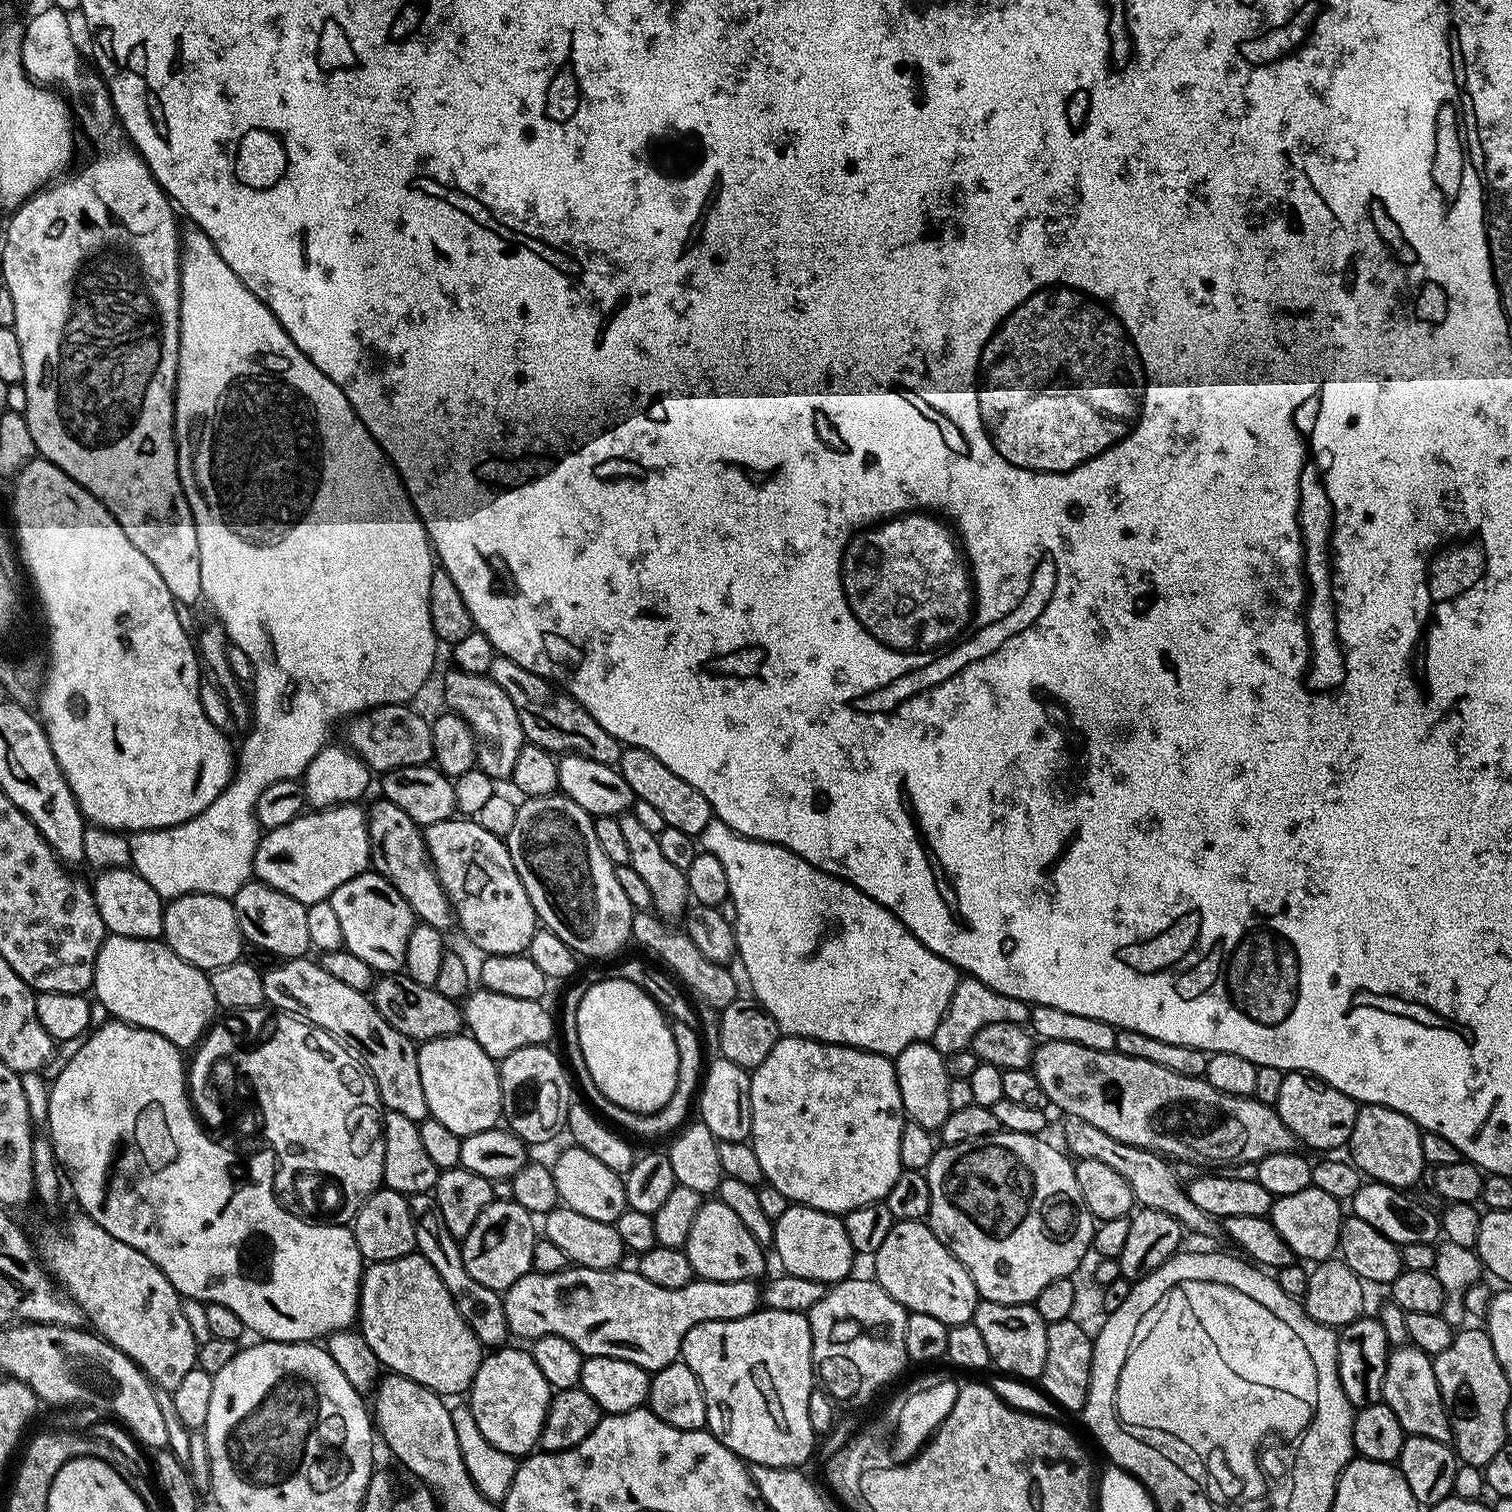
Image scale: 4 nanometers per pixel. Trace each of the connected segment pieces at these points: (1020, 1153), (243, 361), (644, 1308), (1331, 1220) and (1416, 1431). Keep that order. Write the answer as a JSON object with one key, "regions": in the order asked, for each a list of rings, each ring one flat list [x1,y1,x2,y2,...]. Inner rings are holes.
{"regions":[[[1003,1130,937,1147,926,1170,930,1182,930,1210,926,1223,938,1242,966,1266,970,1278,974,1278,980,1300,1032,1304,1050,1282,1071,1277,1071,1272,1090,1252,1094,1218,1086,1202,1082,1202,1073,1161,1061,1152,1040,1136]],[[188,226,188,228,185,227,183,229,182,247,180,249,180,349,178,350,178,374,176,375,176,461,178,462,178,474,182,482,182,490,186,494,186,502,190,506,190,514,194,518,194,526,198,530,198,554,202,558,203,599,205,601,208,599,209,606,216,611,215,619,224,627,224,633,228,635,235,651,237,648,252,663,252,668,256,671,256,704,254,700,256,729,245,738,244,749,241,752,239,749,238,759,235,761,232,773,232,781,222,790,222,794,218,794,218,798,214,798,214,802,210,802,210,806,206,806,206,810,202,810,202,814,198,814,186,822,175,824,169,828,155,828,149,832,135,833,130,840,130,864,138,875,146,878,146,882,150,882,150,886,154,886,154,890,161,898,175,898,185,896,191,892,231,898,234,894,238,894,238,890,242,890,245,882,253,879,254,876,252,863,254,862,254,854,258,850,262,835,261,826,256,820,256,803,258,798,262,798,262,790,266,790,266,786,274,786,274,782,300,780,304,775,306,766,310,766,314,754,318,754,318,750,322,750,329,743,330,737,328,735,331,734,332,727,340,719,343,721,345,718,351,718,359,713,366,712,370,708,381,708,383,704,408,704,419,694,420,687,431,678,432,667,436,664,436,647,438,647,438,641,434,634,434,626,430,618,430,578,432,577,432,569,434,567,434,553,432,544,428,540,428,531,424,528,420,515,416,513,416,507,412,505,412,500,408,496,408,491,404,488,404,483,400,481,400,475,396,472,396,467,384,455,383,450,380,448,380,443,370,434,370,430,366,430,366,426,356,417,354,406,350,406,346,394,342,394,339,386,334,382,330,382,330,378,326,378,326,374,322,374,322,370,318,370,318,366,314,366,314,362,310,362,310,358,306,358,306,354,302,354,302,350,298,350,298,346,292,341,290,334,286,334,286,330,280,325,278,318,245,286,242,278,238,278,238,274,234,274,234,270,230,270,230,266,226,266,226,262,222,262,222,254,218,254,214,242,210,242,207,234,201,232,195,226]],[[565,1266,562,1271,554,1274,527,1272,503,1293,509,1333,513,1337,521,1336,525,1342,543,1336,566,1338,566,1342,574,1342,576,1349,583,1352,585,1357,622,1358,626,1362,634,1362,634,1366,642,1366,649,1374,655,1374,659,1368,677,1363,682,1342,694,1326,707,1320,746,1318,754,1314,762,1304,762,1288,756,1280,718,1282,693,1278,689,1284,678,1290,662,1290,662,1286,646,1282,646,1278,642,1278,635,1270,620,1271]],[[1310,1187,1298,1190,1298,1194,1286,1194,1273,1199,1270,1219,1274,1230,1282,1234,1282,1242,1290,1246,1293,1257,1301,1261,1327,1260,1337,1251,1340,1242,1341,1201,1330,1198,1323,1190]],[[1393,1347,1388,1354,1382,1400,1390,1406,1390,1410,1394,1410,1394,1418,1398,1418,1408,1436,1434,1438,1448,1444,1452,1439,1452,1423,1448,1420,1448,1412,1438,1390,1438,1378,1434,1378,1432,1361,1433,1357,1421,1348]]]}

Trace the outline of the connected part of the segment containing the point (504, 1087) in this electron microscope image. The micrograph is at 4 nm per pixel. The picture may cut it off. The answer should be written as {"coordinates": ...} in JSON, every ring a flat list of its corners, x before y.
{"coordinates":[[531,1044,529,1048,514,1050,514,1054,505,1056,498,1064,503,1119,505,1121,508,1119,507,1127,528,1146,550,1143,559,1132,565,1131,568,1123,568,1106,573,1099,572,1084,568,1081,568,1072,564,1069,563,1062,550,1049,548,1046]]}

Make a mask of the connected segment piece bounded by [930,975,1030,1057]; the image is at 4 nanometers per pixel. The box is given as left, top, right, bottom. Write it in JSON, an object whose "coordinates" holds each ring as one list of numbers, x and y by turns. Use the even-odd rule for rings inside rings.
{"coordinates":[[965,975,954,990,954,998,950,998,950,1006,946,1010,946,1014,942,1018,942,1022,938,1022,938,1030,934,1030,931,1043,944,1057,948,1057,955,1052,967,1052,971,1049,972,1040,978,1034,978,1030,982,1030,988,1024,1003,1026,1003,1024,1020,1024,1016,1026,1024,1026,1029,1023,1030,1008,1023,1000,1018,998,1010,998,1006,994,998,994,998,990,994,990,990,986,986,986,982,981,975,980,972,976]]}

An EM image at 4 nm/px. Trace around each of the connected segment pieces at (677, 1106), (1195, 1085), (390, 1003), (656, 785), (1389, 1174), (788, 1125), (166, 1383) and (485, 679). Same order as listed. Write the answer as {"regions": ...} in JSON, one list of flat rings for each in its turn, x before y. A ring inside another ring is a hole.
{"regions":[[[675,1022,671,1025,671,1029,676,1048,680,1052,678,1082,676,1083,674,1094,670,1094,670,1102,666,1102,666,1106,662,1106,662,1110,658,1110,657,1112,631,1112,614,1102,610,1102,610,1098,606,1098,606,1094,602,1094,598,1090,598,1086,594,1086,591,1082,585,1083,584,1092,588,1095,586,1097,587,1103,609,1125,615,1126,625,1133,633,1132,636,1136,664,1136,667,1132,673,1131,672,1133,675,1133,689,1119,689,1117,687,1118,688,1107,693,1107,694,1097,697,1095,698,1085,702,1080,702,1065,705,1063,704,1056,706,1057,706,1052,702,1047,701,1033,696,1028,686,1026,686,1022],[700,1063,702,1063,701,1068],[684,1092,689,1092,691,1096,684,1096]],[[1045,1040,1035,1045,1032,1054,1030,1070,1038,1078,1053,1109,1061,1108,1065,1117,1098,1126,1102,1134,1110,1134,1110,1138,1123,1144,1158,1152,1173,1161,1227,1166,1256,1164,1270,1154,1293,1151,1292,1132,1273,1105,1258,1102,1252,1096,1226,1094,1207,1078,1174,1074,1174,1070,1166,1070,1166,1066,1158,1066,1158,1062,1146,1062,1146,1058,1130,1058,1117,1051,1090,1050,1090,1046,1078,1046,1074,1042]],[[407,974,381,975,370,989,370,999,382,1018,413,1042,455,1036,465,1027,464,1013,457,1001,438,994,435,986,414,982]],[[625,747,620,753,618,770,622,778,630,786,633,797,642,802,650,802,650,806,655,806,662,813,665,825,674,830,682,830,682,834,690,834,692,837,699,837,702,830,706,830,706,822,714,819,714,813,710,802,690,782,678,778,674,770,662,766,654,754,650,754,641,748]],[[1360,1104,1357,1107,1354,1134,1348,1139,1347,1147,1352,1148,1351,1163,1369,1181,1377,1184,1408,1190,1426,1171,1422,1154,1422,1129,1413,1120,1406,1118,1406,1114,1390,1110,1385,1104]],[[781,1035,774,1050,766,1054,761,1064,750,1072,750,1110,752,1111,752,1134,750,1143,754,1154,758,1154,758,1163,764,1171,765,1181,771,1187,782,1190,792,1204,804,1204,808,1208,817,1208,833,1214,847,1214,867,1204,883,1201,890,1194,890,1186,898,1182,900,1173,900,1147,902,1130,906,1123,902,1106,902,1090,898,1090,896,1065,889,1057,877,1052,867,1052,865,1048,850,1048,846,1044,824,1044,820,1040,808,1040,804,1036]],[[77,1214,61,1236,45,1242,38,1255,48,1275,84,1313,85,1321,129,1356,157,1389,172,1393,182,1377,197,1367,198,1345,186,1322,184,1300,146,1254,118,1242,89,1216]],[[453,667,452,672,444,676,444,700,447,711,456,713,472,728,472,733,476,736,476,767,482,769,491,780,497,782,507,781,516,768,516,763,520,757,526,743,524,734,524,721,520,718,520,711,510,702,506,690,498,686,491,676,479,676,478,674,466,674,461,668]]]}

